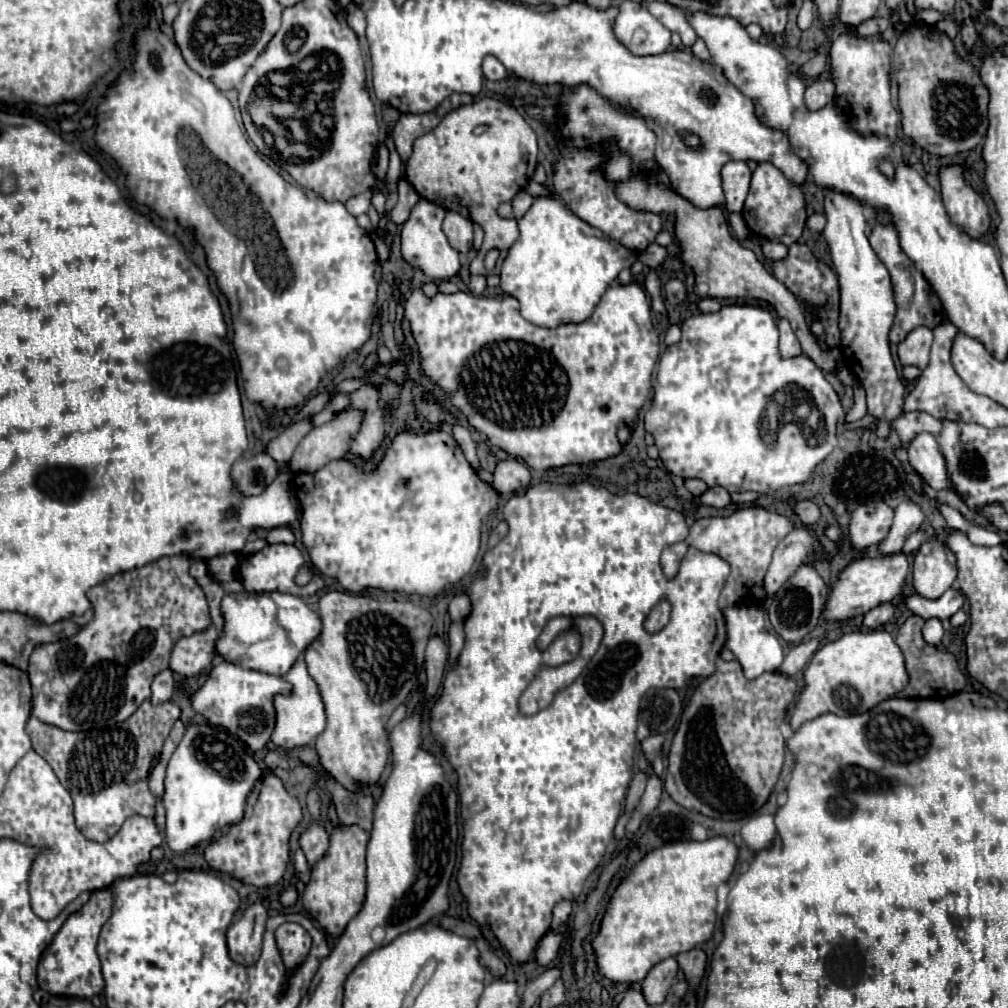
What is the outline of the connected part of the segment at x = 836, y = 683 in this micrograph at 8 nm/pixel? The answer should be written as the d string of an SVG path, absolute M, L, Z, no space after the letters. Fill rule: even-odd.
M884 630L848 632L824 644L804 670L804 688L792 710L792 730L822 714L860 714L892 698L908 684L904 656L894 638Z

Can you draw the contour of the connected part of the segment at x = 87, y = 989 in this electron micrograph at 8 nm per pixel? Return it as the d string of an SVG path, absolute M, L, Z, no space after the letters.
M96 890L90 894L90 900L74 914L66 918L62 928L56 932L52 942L44 951L37 967L37 981L43 990L50 984L52 994L74 996L74 998L92 998L104 990L104 978L100 972L100 958L96 954L98 934L104 922L112 914L112 890Z

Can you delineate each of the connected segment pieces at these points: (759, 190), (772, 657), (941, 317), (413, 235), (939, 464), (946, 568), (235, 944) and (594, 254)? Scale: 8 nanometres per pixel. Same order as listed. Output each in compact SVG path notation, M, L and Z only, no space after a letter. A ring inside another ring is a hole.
M758 164L758 168L752 172L750 192L744 202L742 218L752 234L790 246L802 236L806 222L806 198L802 190L794 188L774 164Z
M740 604L740 608L726 608L722 612L726 618L726 636L728 636L724 648L728 648L736 656L736 660L742 664L744 676L752 680L754 676L760 676L764 672L776 672L784 660L784 650L778 638L770 634L764 626L764 610L744 608L744 604Z
M876 224L872 234L870 234L870 244L876 250L878 258L882 264L888 268L890 278L892 278L892 290L894 290L894 302L896 302L896 318L890 328L888 340L892 344L900 344L914 328L926 326L926 328L936 328L936 324L942 324L946 320L946 314L942 310L940 300L936 298L932 286L926 282L926 278L914 268L912 260L904 254L904 250L898 244L898 232L892 224Z
M418 200L414 204L414 208L410 210L408 220L402 224L402 232L400 232L400 252L402 252L404 262L422 270L426 276L430 276L434 280L452 278L460 268L458 252L448 244L448 240L442 232L444 214L446 214L444 208L440 208L428 200Z
M922 432L910 440L908 462L934 490L950 488L950 482L946 476L946 464L940 454L940 446L932 434Z
M928 540L922 544L914 556L914 590L922 598L940 598L956 580L956 558L938 540Z
M252 904L236 922L228 926L226 944L234 962L244 966L256 964L256 960L260 958L266 918L266 908L262 904Z
M534 198L530 210L518 220L518 228L520 238L502 262L500 288L514 296L520 302L520 314L540 328L588 320L620 270L630 268L636 260L634 252L588 226L558 198Z

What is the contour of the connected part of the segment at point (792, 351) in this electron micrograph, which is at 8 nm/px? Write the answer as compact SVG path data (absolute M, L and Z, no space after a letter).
M778 320L778 332L780 332L780 356L800 356L802 348L788 320Z

